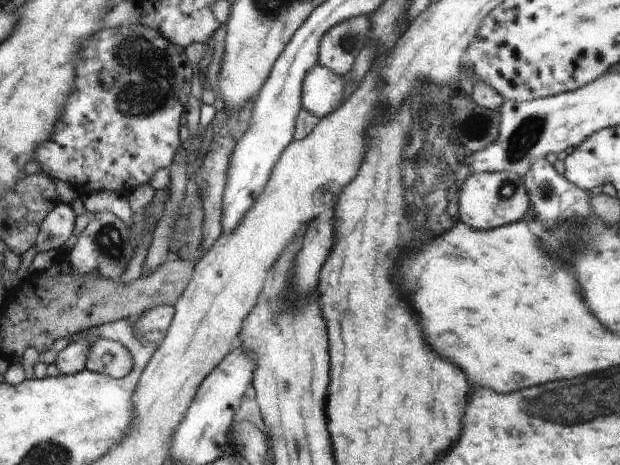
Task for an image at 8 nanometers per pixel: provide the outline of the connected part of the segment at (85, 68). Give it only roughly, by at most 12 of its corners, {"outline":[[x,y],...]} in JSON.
{"outline":[[139,23],[88,39],[56,181],[128,193],[171,167],[193,72]]}

